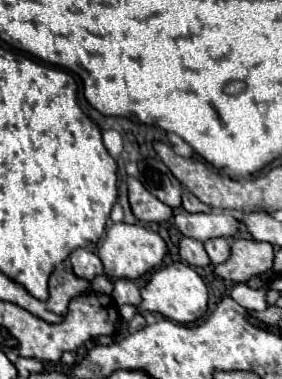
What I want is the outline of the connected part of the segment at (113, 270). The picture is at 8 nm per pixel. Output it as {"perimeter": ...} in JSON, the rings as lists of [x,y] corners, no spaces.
{"perimeter":[[[113,223],[107,227],[105,239],[97,251],[99,259],[105,265],[105,273],[107,277],[115,279],[131,279],[137,281],[141,279],[145,273],[149,273],[153,267],[159,267],[163,257],[167,253],[167,245],[161,239],[159,233],[155,233],[153,229],[145,229],[141,225],[127,225],[127,223]]]}

